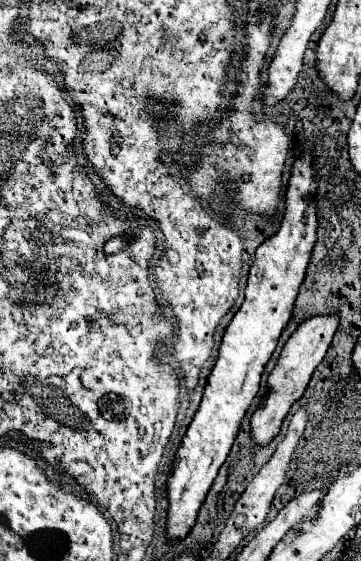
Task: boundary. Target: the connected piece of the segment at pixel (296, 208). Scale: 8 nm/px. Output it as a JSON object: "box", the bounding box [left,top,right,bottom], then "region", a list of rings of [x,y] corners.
{"box":[167,144,317,540],"region":[[[307,144],[305,154],[293,166],[281,228],[275,236],[267,238],[253,256],[245,300],[223,334],[219,356],[211,374],[207,376],[207,386],[203,390],[199,410],[193,416],[187,434],[175,454],[173,468],[167,478],[167,540],[183,540],[191,532],[197,520],[197,512],[233,446],[241,418],[259,390],[263,368],[277,346],[281,330],[291,318],[293,302],[305,280],[317,228],[315,198],[311,194],[315,190],[315,176],[309,164],[311,156],[311,144]]]}

